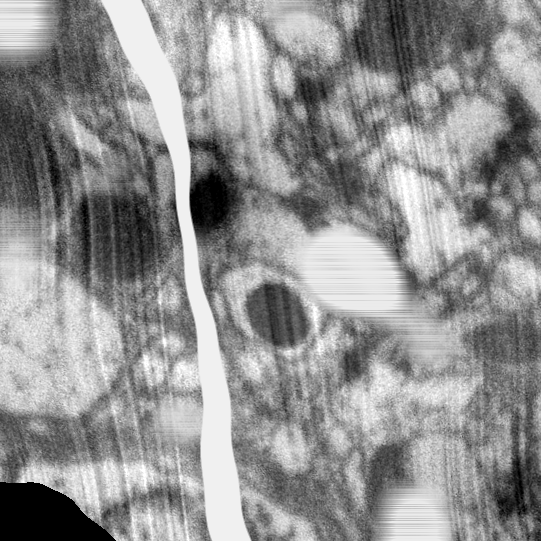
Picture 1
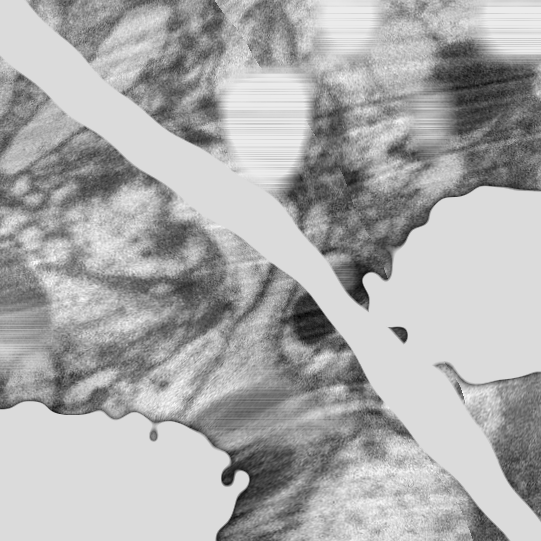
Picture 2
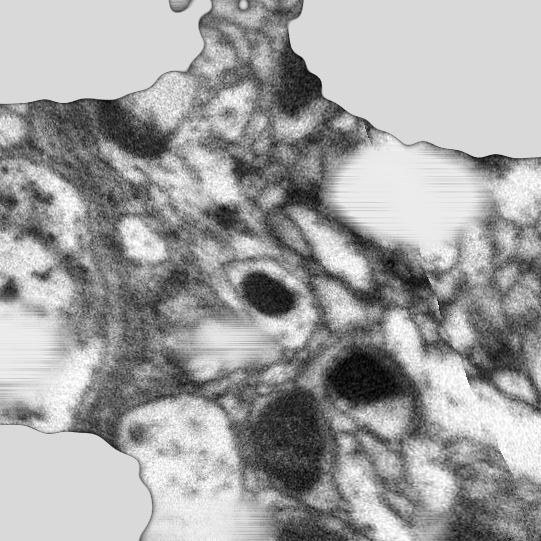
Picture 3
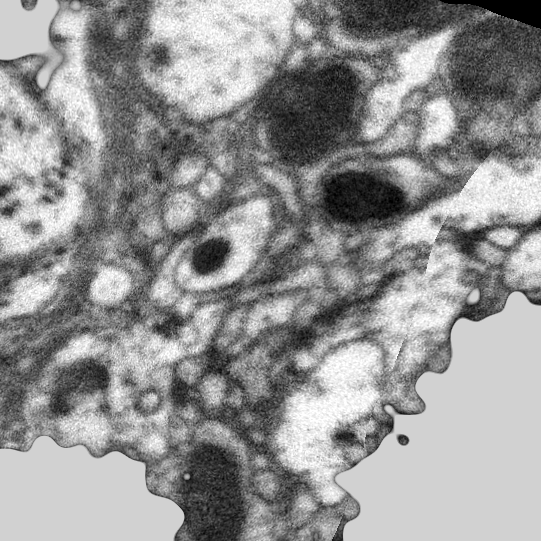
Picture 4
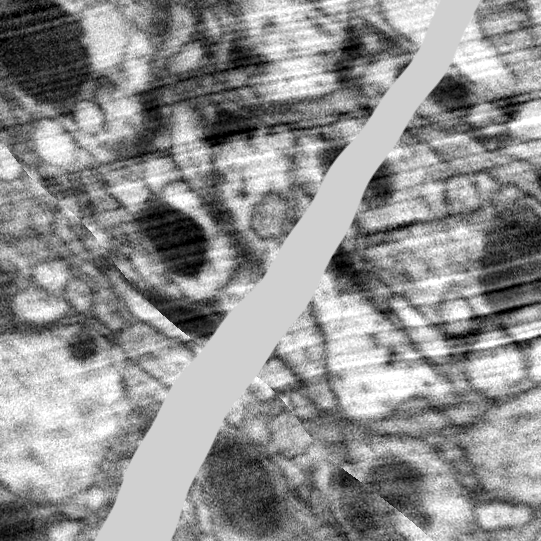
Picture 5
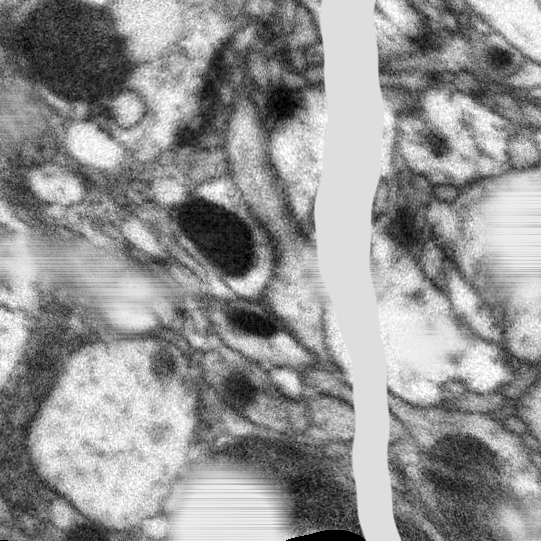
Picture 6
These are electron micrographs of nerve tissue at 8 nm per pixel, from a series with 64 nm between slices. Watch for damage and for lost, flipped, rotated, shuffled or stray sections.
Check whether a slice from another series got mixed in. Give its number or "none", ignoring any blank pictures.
none

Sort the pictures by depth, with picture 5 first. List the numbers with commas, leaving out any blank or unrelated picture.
5, 6, 2, 1, 3, 4

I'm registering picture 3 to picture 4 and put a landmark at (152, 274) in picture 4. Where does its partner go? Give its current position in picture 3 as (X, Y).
(200, 265)

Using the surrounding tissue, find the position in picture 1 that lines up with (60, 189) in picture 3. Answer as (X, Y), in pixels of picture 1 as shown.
(314, 537)

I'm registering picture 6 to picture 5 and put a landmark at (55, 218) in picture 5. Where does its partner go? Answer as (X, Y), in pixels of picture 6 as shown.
(117, 239)

